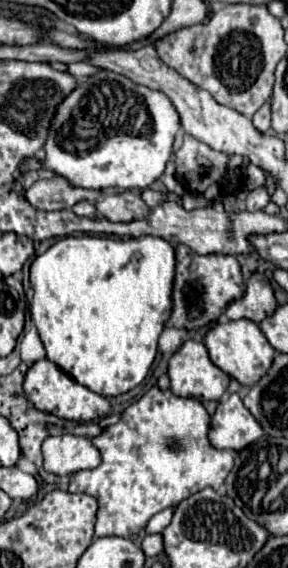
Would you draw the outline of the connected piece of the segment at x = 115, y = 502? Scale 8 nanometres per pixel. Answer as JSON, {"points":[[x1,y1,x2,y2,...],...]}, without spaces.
{"points":[[157,386,149,388,145,396,133,404,129,404,121,420,113,426,103,428,103,432,91,438,93,446,101,454,101,464,91,470,81,470,71,474,69,490,83,490,85,494,97,498,99,510,103,514,103,528,115,534,95,534,95,536,123,536,129,538,145,528,151,516,157,512,177,506,181,500,193,496,195,492,211,486,219,490,225,482,229,470,233,468,235,452,231,450,217,450,209,442,211,430,211,416,203,408,203,404,195,398,177,398,171,390,159,390]]}

